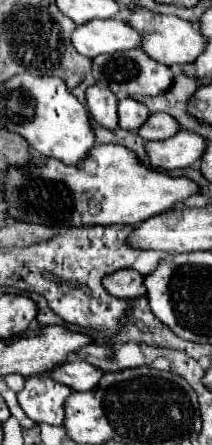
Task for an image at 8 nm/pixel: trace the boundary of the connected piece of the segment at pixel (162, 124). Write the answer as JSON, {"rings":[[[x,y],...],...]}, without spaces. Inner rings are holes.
{"rings":[[[157,112],[157,114],[151,114],[147,118],[147,122],[137,130],[137,134],[143,138],[143,140],[167,140],[171,138],[175,132],[179,130],[175,118],[171,118],[169,114],[163,114],[163,112]]]}

